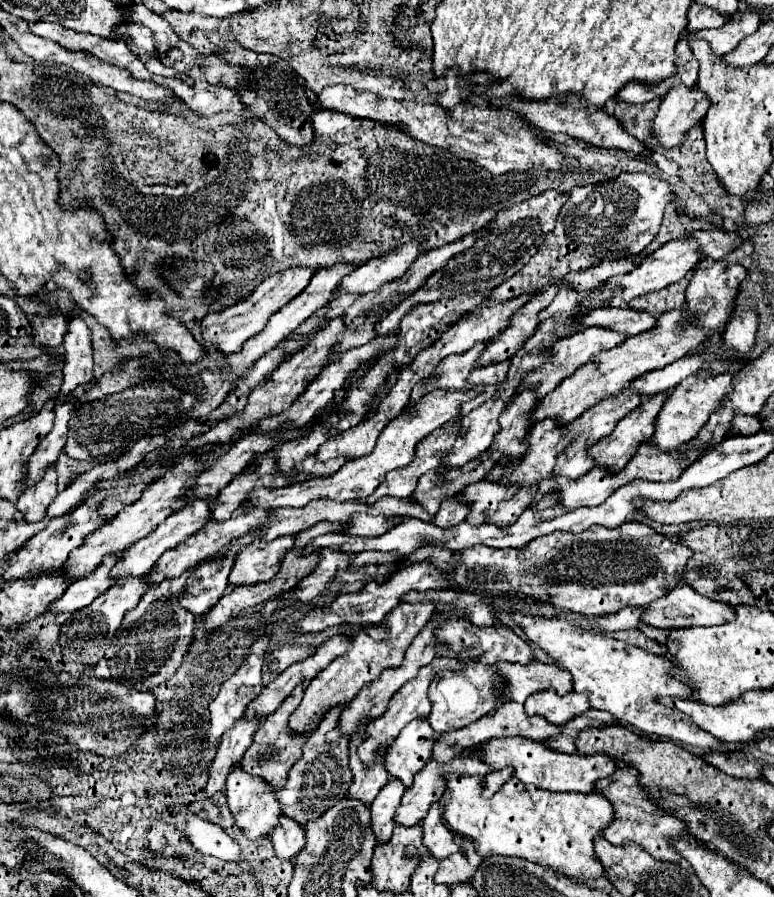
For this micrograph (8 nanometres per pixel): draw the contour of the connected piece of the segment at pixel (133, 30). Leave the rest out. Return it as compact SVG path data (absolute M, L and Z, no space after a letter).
M124 21L124 23L116 25L114 35L116 35L116 39L124 41L132 53L136 53L140 57L140 61L146 65L146 69L150 73L176 77L176 79L182 79L186 83L192 83L192 79L188 79L186 75L180 75L178 71L174 71L174 69L170 69L170 67L160 63L160 59L156 57L156 47L154 47L152 33L144 25L136 25L136 23Z

